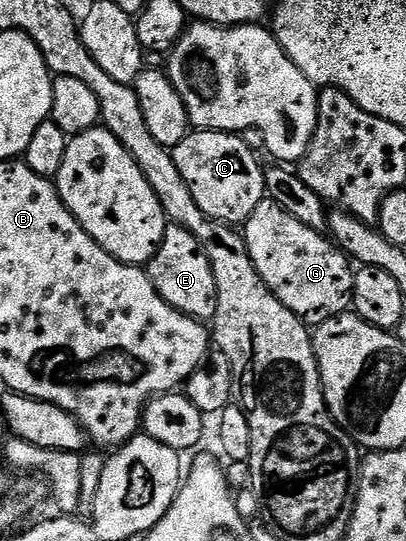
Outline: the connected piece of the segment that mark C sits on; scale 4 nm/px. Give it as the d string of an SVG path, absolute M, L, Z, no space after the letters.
M192 129L171 155L189 192L193 192L193 200L197 200L197 208L207 218L224 224L243 224L253 208L263 202L267 193L265 166L259 163L260 155L247 147L238 133Z

